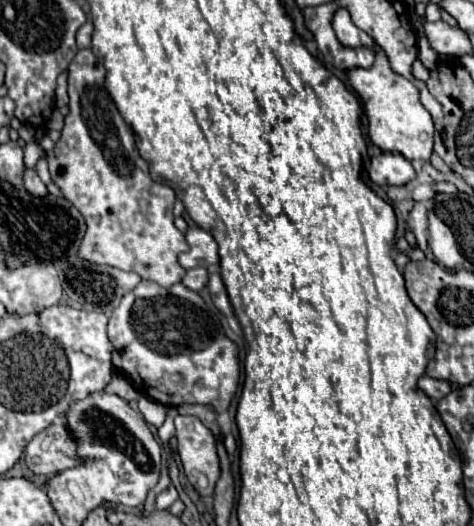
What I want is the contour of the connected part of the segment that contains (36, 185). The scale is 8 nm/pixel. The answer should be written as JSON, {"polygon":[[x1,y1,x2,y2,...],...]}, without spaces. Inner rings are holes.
{"polygon":[[25,169,25,189,29,191,31,197,37,197,37,199,43,199,47,195,47,187,45,183,39,179,39,175,35,173,35,169]]}

